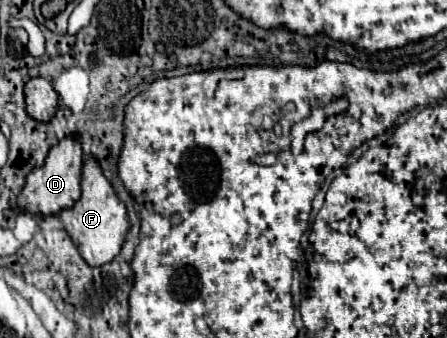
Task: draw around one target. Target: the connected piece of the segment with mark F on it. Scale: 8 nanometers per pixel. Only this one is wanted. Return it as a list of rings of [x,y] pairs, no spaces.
[[[84,156],[84,168],[82,168],[82,196],[74,202],[72,208],[64,208],[58,212],[58,220],[64,224],[66,232],[78,246],[82,258],[90,266],[102,266],[106,262],[112,262],[130,230],[126,206],[122,206],[122,200],[118,194],[114,194],[114,188],[110,186],[110,180],[102,174],[98,160],[94,156]]]

